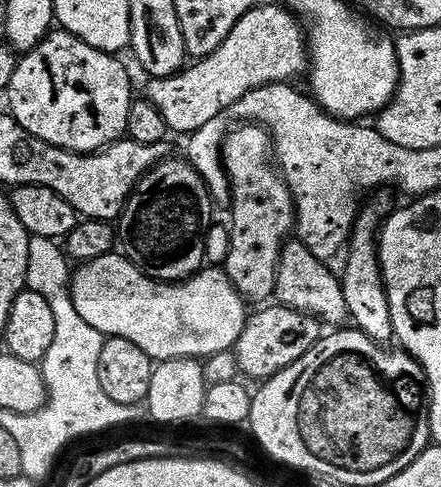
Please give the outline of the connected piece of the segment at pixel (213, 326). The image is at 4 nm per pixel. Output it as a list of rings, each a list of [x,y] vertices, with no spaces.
[[[109,253],[79,264],[71,272],[70,286],[74,309],[82,321],[94,325],[105,337],[121,335],[134,341],[153,361],[227,351],[235,348],[244,328],[246,300],[216,265],[205,266],[179,283],[161,283],[143,275],[123,254]]]

